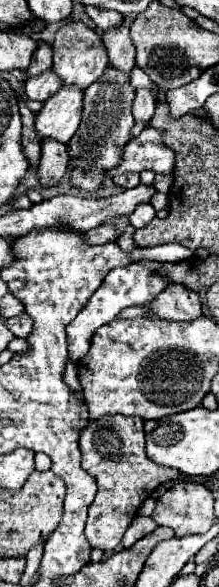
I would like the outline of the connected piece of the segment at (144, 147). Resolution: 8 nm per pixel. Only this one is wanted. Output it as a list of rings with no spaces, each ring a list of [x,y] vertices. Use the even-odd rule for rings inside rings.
[[[143,129],[139,137],[133,137],[125,147],[123,163],[117,169],[111,169],[113,175],[123,173],[141,173],[153,171],[159,175],[171,175],[175,169],[175,153],[169,149],[163,139],[161,131],[157,129]]]

